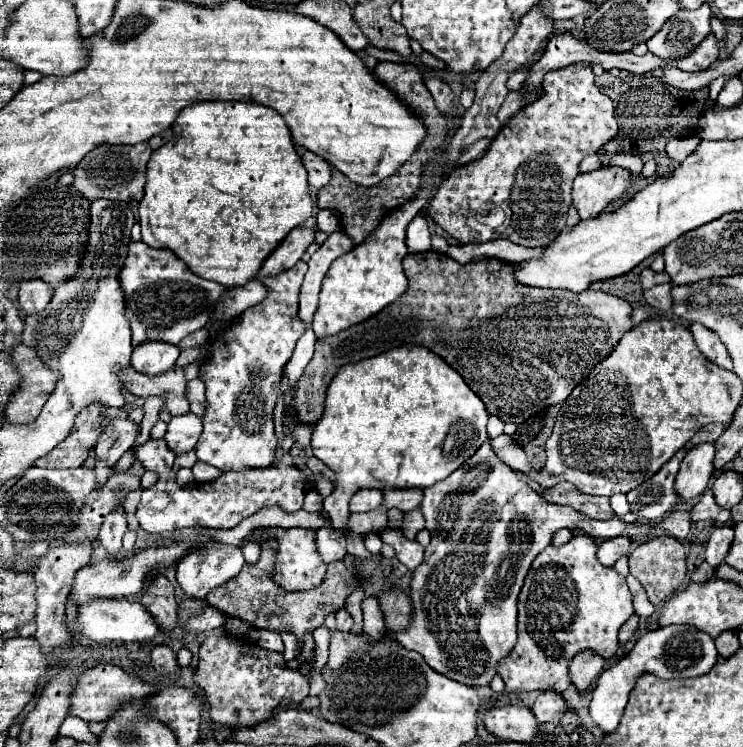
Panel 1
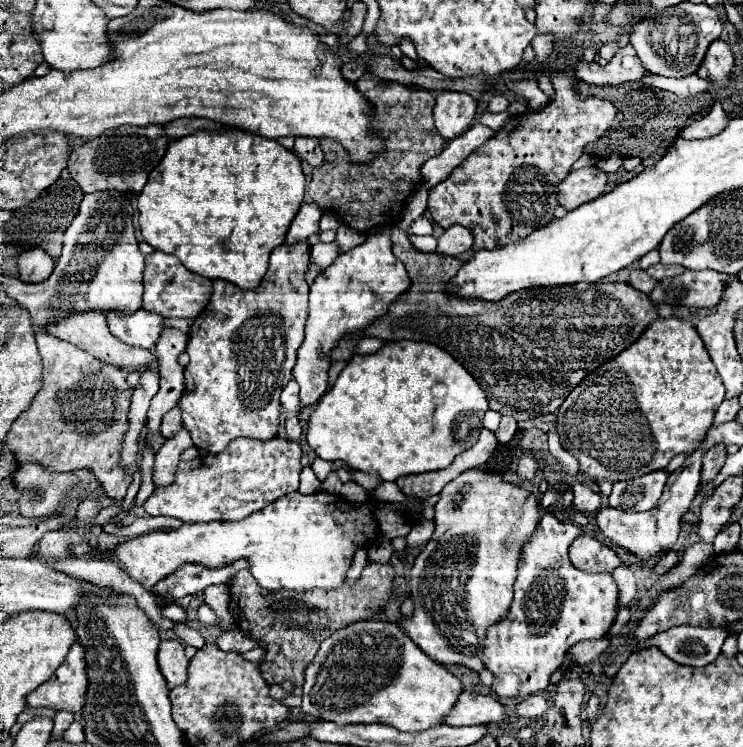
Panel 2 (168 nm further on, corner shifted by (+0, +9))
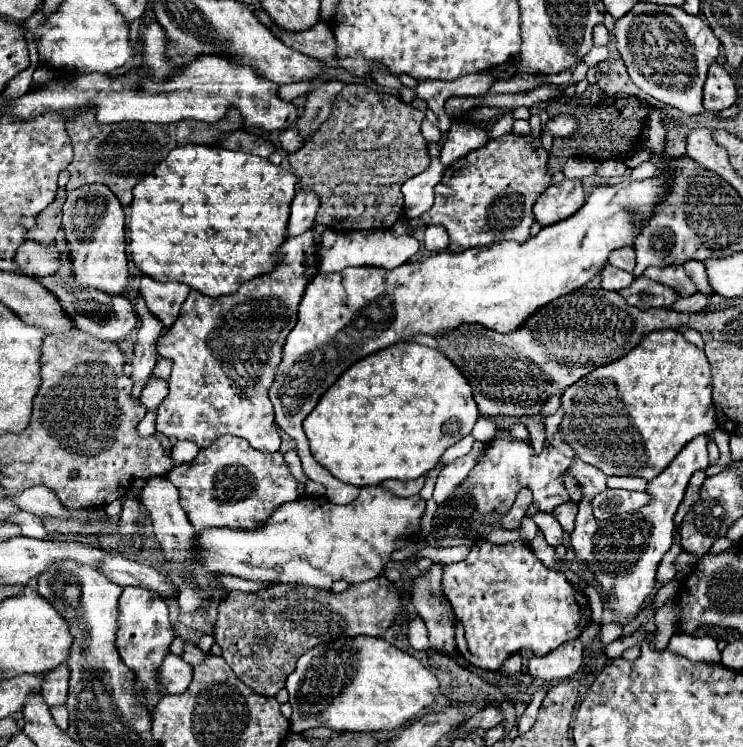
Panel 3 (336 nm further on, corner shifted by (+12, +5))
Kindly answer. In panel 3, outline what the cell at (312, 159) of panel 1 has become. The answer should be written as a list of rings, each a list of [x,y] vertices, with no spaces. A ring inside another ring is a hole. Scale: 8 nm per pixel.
[[[292,126],[292,128],[282,130],[282,134],[280,134],[280,144],[282,144],[282,148],[284,148],[288,154],[300,150],[300,148],[302,148],[302,136],[300,136],[298,128]]]

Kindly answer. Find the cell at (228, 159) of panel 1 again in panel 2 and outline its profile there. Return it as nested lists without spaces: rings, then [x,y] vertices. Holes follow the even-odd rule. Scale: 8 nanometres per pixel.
[[[204,132],[178,138],[168,146],[164,160],[156,166],[138,196],[142,238],[160,252],[174,254],[188,270],[210,280],[226,280],[242,290],[252,290],[268,270],[270,252],[286,238],[290,222],[304,202],[306,176],[300,158],[276,140],[250,132]]]

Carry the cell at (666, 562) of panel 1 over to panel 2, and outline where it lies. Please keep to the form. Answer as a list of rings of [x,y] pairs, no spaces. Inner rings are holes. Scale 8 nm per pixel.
[[[670,550],[670,552],[664,552],[664,556],[658,558],[658,562],[656,562],[656,566],[652,568],[652,572],[654,572],[656,576],[662,576],[662,574],[670,572],[676,564],[678,564],[678,554]]]

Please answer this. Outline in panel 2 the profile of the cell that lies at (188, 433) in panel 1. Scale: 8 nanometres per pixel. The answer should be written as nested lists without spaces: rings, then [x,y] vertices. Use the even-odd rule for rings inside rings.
[[[182,426],[182,430],[176,434],[176,438],[166,440],[160,452],[154,458],[154,488],[162,488],[166,484],[172,484],[178,462],[180,462],[180,452],[184,448],[192,446],[192,440],[188,436],[188,430]]]

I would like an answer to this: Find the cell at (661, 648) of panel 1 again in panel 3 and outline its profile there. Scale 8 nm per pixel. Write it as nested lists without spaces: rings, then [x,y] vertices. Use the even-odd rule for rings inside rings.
[[[674,634],[668,644],[670,652],[676,652],[688,660],[702,660],[712,662],[720,660],[720,650],[716,648],[716,640],[710,636],[690,636],[690,634]]]

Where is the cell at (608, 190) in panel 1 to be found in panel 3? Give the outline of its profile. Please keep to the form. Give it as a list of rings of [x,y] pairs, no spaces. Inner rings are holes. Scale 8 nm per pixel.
[[[564,178],[560,184],[550,184],[534,204],[534,216],[542,226],[556,224],[572,216],[586,202],[586,192],[580,178]]]

